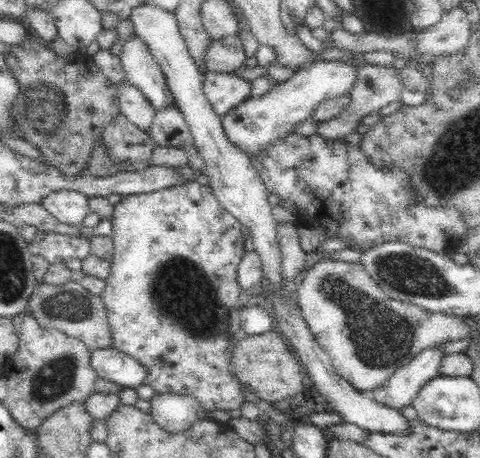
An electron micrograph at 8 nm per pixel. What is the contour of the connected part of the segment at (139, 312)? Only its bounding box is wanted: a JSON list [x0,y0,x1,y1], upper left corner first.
[100,180,246,412]

